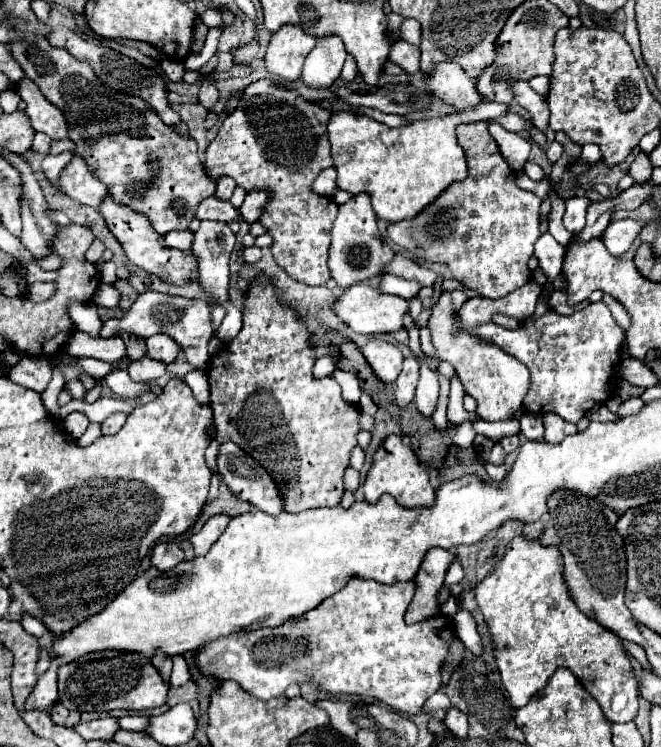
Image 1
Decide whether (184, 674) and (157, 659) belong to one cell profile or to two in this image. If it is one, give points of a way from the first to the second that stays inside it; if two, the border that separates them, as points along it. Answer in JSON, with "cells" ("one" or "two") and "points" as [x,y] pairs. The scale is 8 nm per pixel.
{"cells":"two","points":[[170,683],[170,675],[172,675],[172,667],[174,667],[172,658]]}

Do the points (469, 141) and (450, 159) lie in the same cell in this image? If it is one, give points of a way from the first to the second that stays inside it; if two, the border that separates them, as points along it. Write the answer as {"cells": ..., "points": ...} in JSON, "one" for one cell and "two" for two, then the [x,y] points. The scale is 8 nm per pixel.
{"cells":"two","points":[[401,222],[413,219],[420,211],[425,210],[454,181],[466,180],[468,166],[464,150],[457,142],[456,127],[467,122],[487,122]]}

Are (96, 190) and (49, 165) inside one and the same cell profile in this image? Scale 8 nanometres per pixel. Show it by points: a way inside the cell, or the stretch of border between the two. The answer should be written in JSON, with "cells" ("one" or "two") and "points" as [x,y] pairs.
{"cells":"two","points":[[59,188],[57,180],[60,178],[61,172],[64,170],[65,166],[69,166],[69,162],[73,159],[74,153]]}

